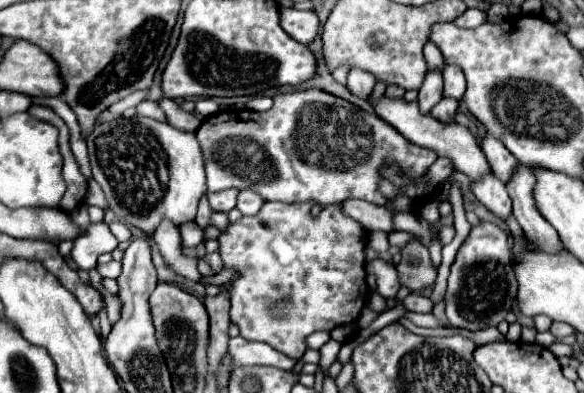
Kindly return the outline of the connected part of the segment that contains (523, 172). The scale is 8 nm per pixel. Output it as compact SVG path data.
M519 165L507 185L507 193L513 201L513 215L517 217L525 237L531 243L535 243L539 251L559 253L563 251L563 245L557 237L557 231L537 211L535 199L533 199L533 187L535 187L535 177L531 169L525 165Z

